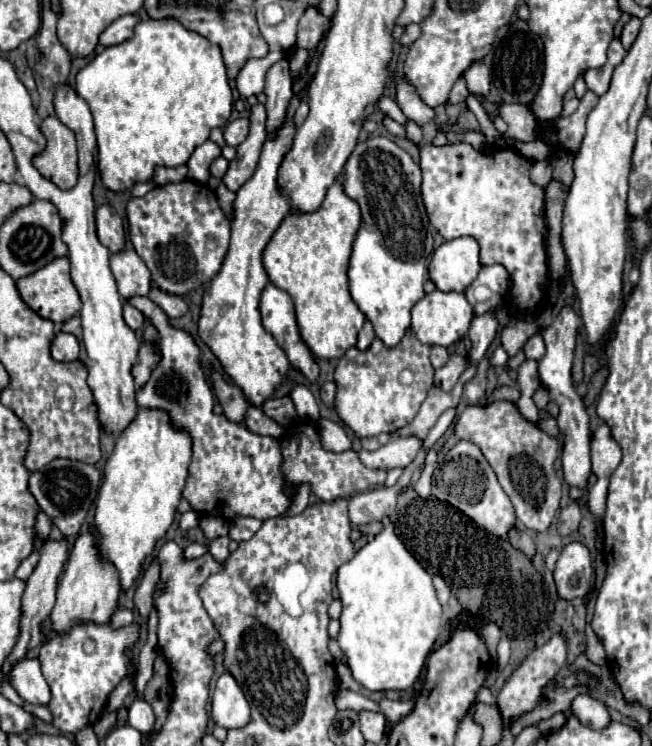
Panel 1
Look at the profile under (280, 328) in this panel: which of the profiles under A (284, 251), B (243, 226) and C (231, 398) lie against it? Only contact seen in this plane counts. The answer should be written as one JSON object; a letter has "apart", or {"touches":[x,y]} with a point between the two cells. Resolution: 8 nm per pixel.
{"A":{"touches":[295,319]},"B":{"touches":[267,331]},"C":"apart"}

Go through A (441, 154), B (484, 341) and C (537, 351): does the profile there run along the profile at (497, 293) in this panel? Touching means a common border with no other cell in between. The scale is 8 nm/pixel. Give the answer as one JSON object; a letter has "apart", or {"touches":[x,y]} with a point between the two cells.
{"A":{"touches":[507,273]},"B":{"touches":[484,312]},"C":"apart"}

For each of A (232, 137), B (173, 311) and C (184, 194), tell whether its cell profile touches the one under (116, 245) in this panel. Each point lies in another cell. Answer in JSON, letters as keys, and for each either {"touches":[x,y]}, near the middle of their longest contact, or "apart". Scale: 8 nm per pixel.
{"A":"apart","B":"apart","C":{"touches":[125,229]}}

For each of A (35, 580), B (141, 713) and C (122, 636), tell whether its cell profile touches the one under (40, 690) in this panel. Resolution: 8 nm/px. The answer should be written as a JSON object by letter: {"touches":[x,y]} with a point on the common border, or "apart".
{"A":{"touches":[13,663]},"B":"apart","C":{"touches":[45,680]}}

